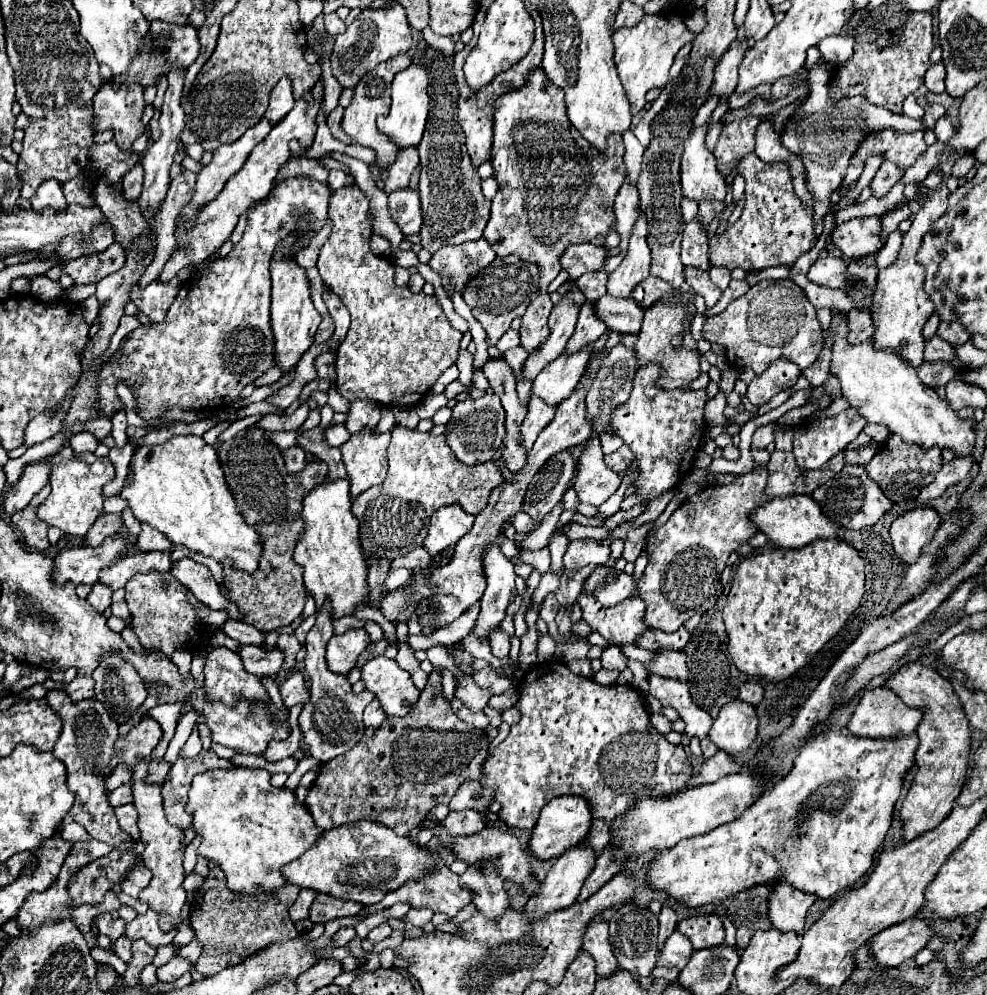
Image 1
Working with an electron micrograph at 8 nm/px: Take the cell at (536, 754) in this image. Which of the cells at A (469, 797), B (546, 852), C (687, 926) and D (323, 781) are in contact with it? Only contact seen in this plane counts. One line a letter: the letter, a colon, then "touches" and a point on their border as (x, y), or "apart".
A: touches (487, 788)
B: touches (563, 796)
C: apart
D: touches (481, 768)

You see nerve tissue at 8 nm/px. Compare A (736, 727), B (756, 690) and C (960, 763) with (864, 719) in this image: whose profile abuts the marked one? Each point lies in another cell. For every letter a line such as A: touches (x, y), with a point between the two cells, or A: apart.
A: apart
B: apart
C: touches (907, 705)

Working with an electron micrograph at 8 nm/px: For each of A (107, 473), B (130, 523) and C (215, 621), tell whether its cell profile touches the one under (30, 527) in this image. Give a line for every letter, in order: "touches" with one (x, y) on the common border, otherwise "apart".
A: touches (40, 505)
B: apart
C: apart

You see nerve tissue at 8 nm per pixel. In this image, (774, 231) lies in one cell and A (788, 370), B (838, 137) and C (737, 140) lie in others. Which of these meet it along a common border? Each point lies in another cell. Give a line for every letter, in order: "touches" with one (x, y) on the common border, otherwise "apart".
A: apart
B: touches (812, 215)
C: touches (744, 157)

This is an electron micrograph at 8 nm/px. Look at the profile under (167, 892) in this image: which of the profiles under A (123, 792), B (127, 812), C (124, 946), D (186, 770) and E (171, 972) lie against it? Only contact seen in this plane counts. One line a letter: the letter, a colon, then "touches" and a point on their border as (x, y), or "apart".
A: touches (131, 792)
B: touches (137, 820)
C: apart
D: touches (164, 811)
E: apart

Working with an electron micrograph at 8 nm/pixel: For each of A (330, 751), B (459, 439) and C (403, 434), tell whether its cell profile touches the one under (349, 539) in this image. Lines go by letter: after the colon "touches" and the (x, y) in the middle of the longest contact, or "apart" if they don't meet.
A: touches (330, 607)
B: apart
C: touches (358, 531)

